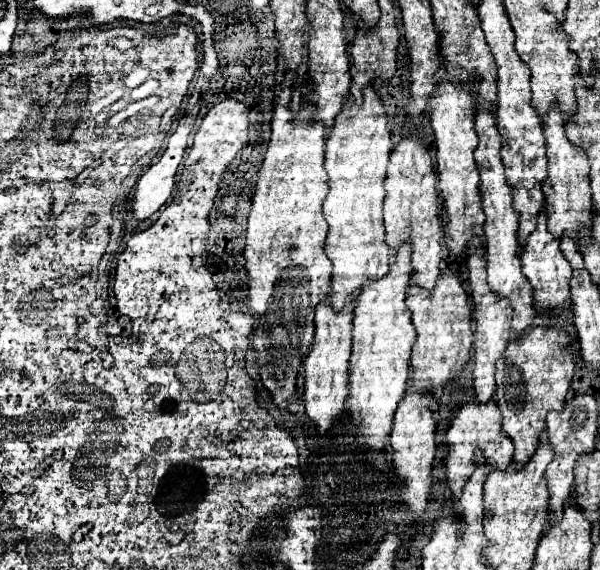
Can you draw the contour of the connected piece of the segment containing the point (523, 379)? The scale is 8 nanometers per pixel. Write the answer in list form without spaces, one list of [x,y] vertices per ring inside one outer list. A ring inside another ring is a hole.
[[[534,327],[528,329],[520,341],[510,343],[510,347],[504,353],[504,359],[496,363],[496,403],[502,411],[502,433],[506,433],[514,441],[514,463],[520,467],[530,461],[530,457],[536,453],[538,443],[544,439],[546,431],[546,415],[548,411],[560,411],[564,409],[564,401],[572,383],[574,375],[574,359],[570,355],[568,347],[570,337],[566,337],[564,331],[560,329],[546,329],[546,327]]]

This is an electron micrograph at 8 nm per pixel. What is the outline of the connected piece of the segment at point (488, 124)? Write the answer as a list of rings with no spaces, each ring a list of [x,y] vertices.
[[[486,107],[478,109],[476,113],[476,133],[480,137],[478,149],[474,151],[476,165],[480,169],[480,193],[482,193],[482,209],[486,215],[484,221],[484,235],[486,235],[486,267],[488,267],[488,285],[492,293],[496,293],[500,299],[508,299],[510,307],[514,309],[510,329],[514,337],[520,337],[536,317],[534,305],[532,305],[532,287],[528,279],[524,277],[520,269],[520,257],[518,257],[518,213],[512,209],[512,189],[506,183],[504,175],[504,163],[500,157],[500,131],[494,123],[494,115],[488,113]]]

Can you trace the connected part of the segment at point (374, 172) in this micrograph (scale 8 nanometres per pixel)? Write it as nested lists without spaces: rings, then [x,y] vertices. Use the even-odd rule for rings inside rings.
[[[372,85],[364,87],[364,101],[356,105],[346,99],[340,117],[326,139],[326,173],[328,197],[324,199],[324,217],[330,225],[326,237],[326,255],[334,265],[330,305],[334,311],[342,309],[346,301],[356,301],[356,293],[368,281],[388,275],[390,247],[384,241],[382,201],[384,201],[384,173],[392,149],[392,135],[388,135],[388,115],[384,103]]]

